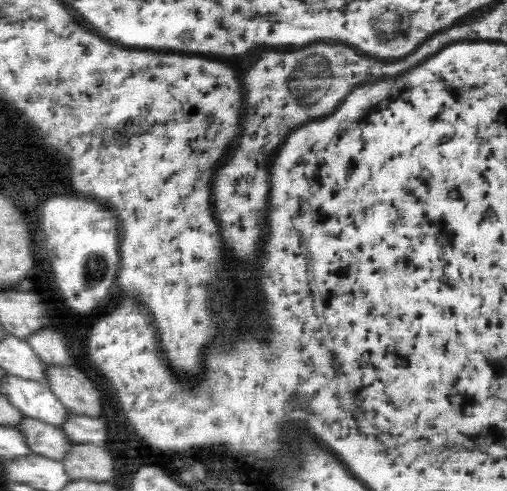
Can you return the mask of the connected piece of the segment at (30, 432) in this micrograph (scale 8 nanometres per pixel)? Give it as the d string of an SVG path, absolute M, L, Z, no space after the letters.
M23 416L16 428L24 434L33 454L61 462L70 448L71 441L60 427Z

